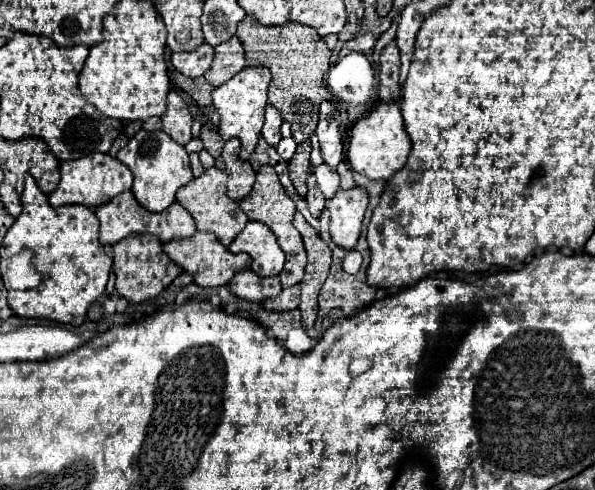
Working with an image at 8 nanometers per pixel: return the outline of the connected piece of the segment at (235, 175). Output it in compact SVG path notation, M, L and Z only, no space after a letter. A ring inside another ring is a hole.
M228 139L222 149L222 159L226 161L226 175L228 175L228 195L232 201L242 201L254 185L254 169L248 161L238 157L240 141Z

